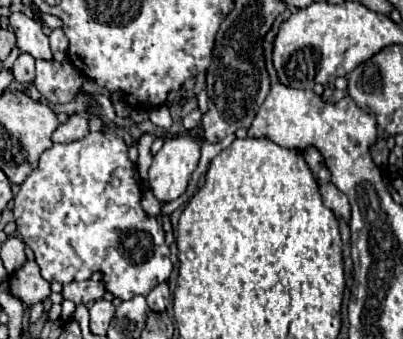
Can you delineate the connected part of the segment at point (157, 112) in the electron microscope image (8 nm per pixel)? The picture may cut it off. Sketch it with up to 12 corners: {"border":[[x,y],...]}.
{"border":[[168,106],[148,112],[150,120],[160,128],[170,128],[172,118]]}

